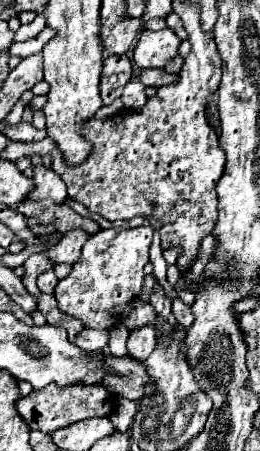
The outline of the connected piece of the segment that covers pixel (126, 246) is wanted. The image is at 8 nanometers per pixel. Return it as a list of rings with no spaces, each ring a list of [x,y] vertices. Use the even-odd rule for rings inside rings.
[[[152,226],[126,230],[100,230],[90,236],[82,248],[80,260],[72,272],[58,282],[54,296],[64,314],[82,320],[84,328],[112,328],[120,322],[124,304],[140,296],[144,282],[144,264],[148,262],[148,248],[152,242]]]

